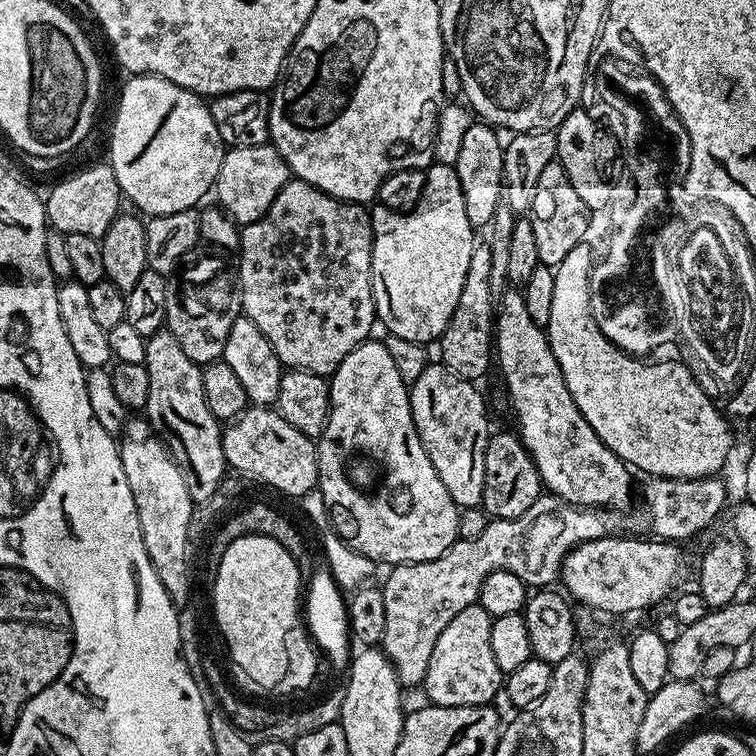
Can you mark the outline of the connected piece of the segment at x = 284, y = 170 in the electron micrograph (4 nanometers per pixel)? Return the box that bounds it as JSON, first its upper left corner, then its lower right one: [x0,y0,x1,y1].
[214,143,289,226]

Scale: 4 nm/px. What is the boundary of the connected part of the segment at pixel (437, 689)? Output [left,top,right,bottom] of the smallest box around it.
[423,603,502,706]

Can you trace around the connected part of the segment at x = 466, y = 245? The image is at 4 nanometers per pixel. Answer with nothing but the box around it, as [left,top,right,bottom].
[371,163,474,346]

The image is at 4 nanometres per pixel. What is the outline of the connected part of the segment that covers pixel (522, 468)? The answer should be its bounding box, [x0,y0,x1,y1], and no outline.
[480,431,542,520]

